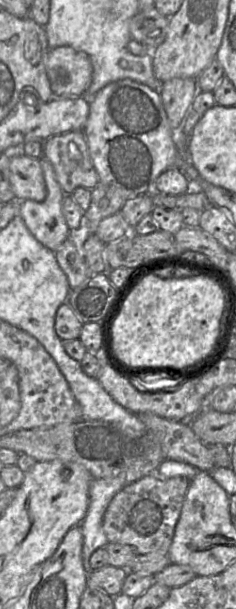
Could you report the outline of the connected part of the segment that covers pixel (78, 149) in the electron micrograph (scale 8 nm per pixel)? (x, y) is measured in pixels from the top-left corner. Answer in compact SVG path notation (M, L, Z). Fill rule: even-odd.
M83 130L48 138L43 143L42 157L51 163L65 195L71 195L78 187L92 190L99 183Z

